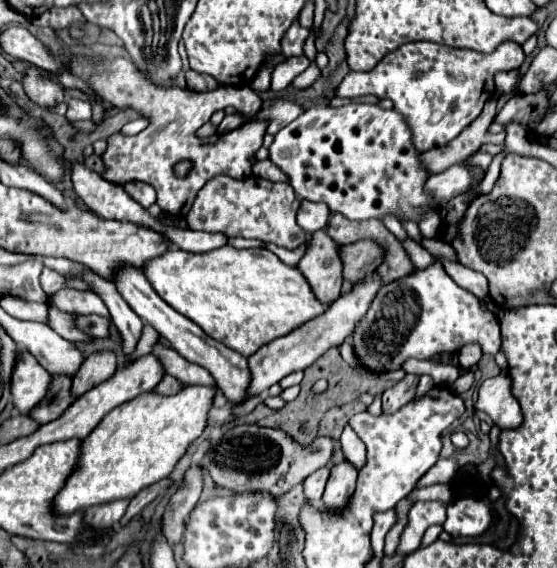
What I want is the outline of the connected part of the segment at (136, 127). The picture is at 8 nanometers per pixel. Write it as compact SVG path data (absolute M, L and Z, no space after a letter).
M141 117L141 119L135 119L135 121L125 123L123 129L121 129L121 133L125 133L125 135L137 135L137 133L141 133L141 131L147 129L147 127L149 127L149 121Z

